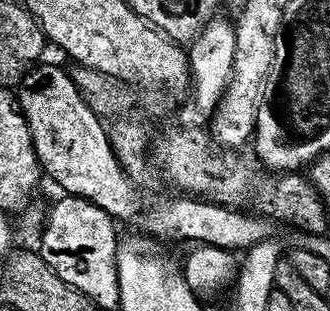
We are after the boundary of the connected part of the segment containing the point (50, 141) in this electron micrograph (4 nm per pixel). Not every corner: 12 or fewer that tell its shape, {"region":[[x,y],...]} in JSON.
{"region":[[67,71],[18,99],[43,171],[69,197],[156,236],[233,254],[268,218],[199,198],[140,196],[105,121]]}

